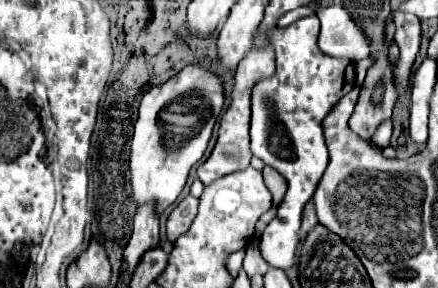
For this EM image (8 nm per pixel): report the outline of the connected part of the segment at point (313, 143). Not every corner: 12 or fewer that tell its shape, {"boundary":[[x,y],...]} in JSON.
{"boundary":[[317,16],[255,32],[271,78],[251,90],[251,152],[289,184],[259,244],[295,262],[329,162],[321,120],[355,84]]}

